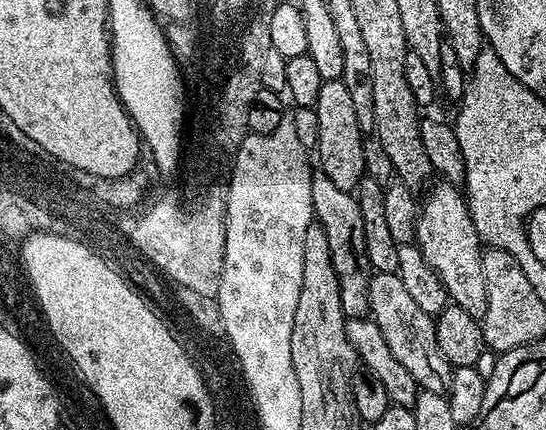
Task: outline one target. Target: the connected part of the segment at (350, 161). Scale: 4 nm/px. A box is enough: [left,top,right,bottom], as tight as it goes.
[315,79,365,192]

